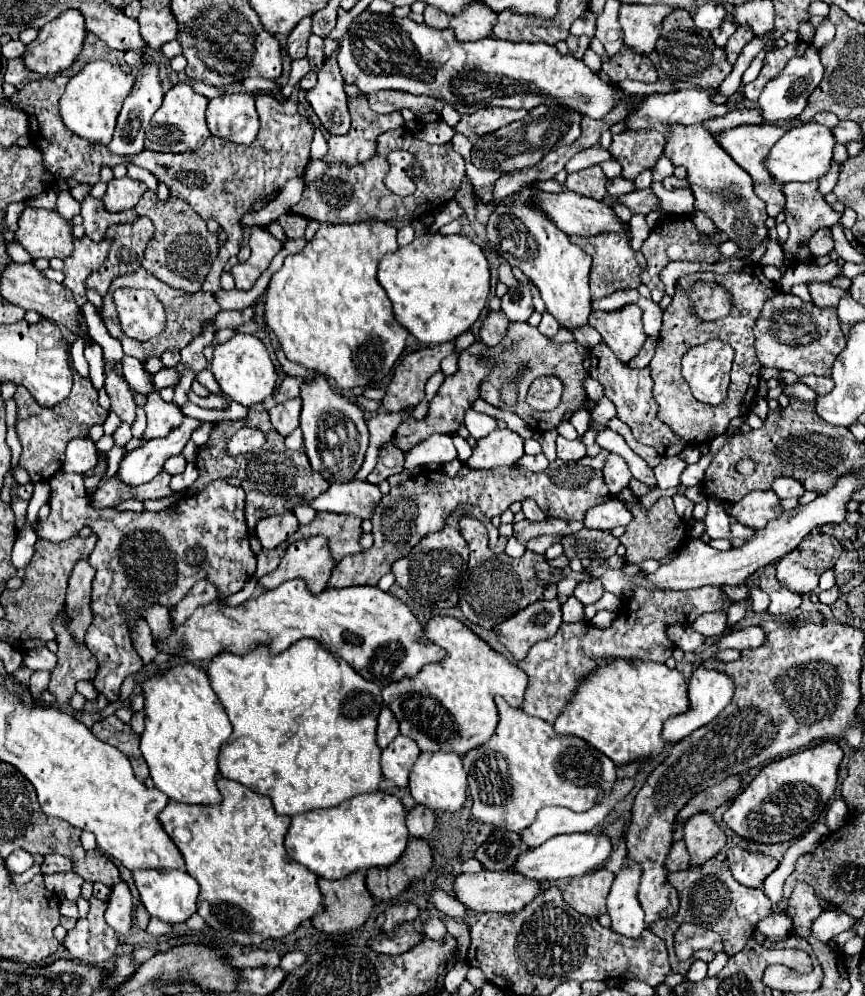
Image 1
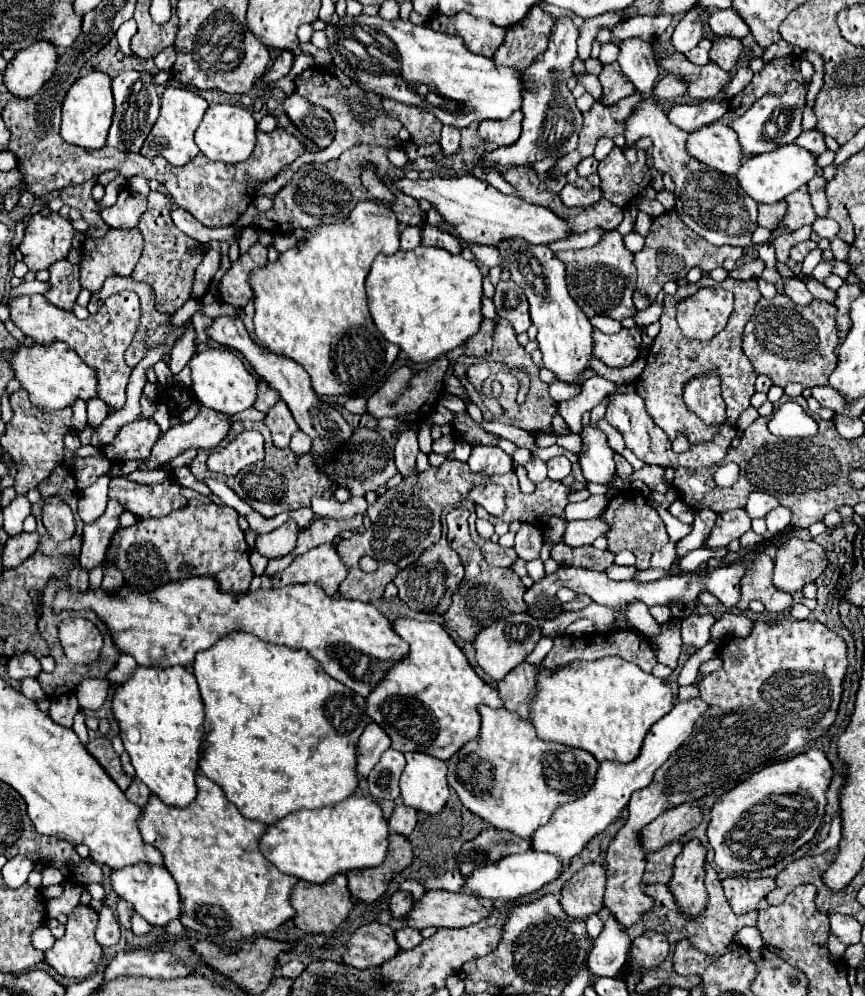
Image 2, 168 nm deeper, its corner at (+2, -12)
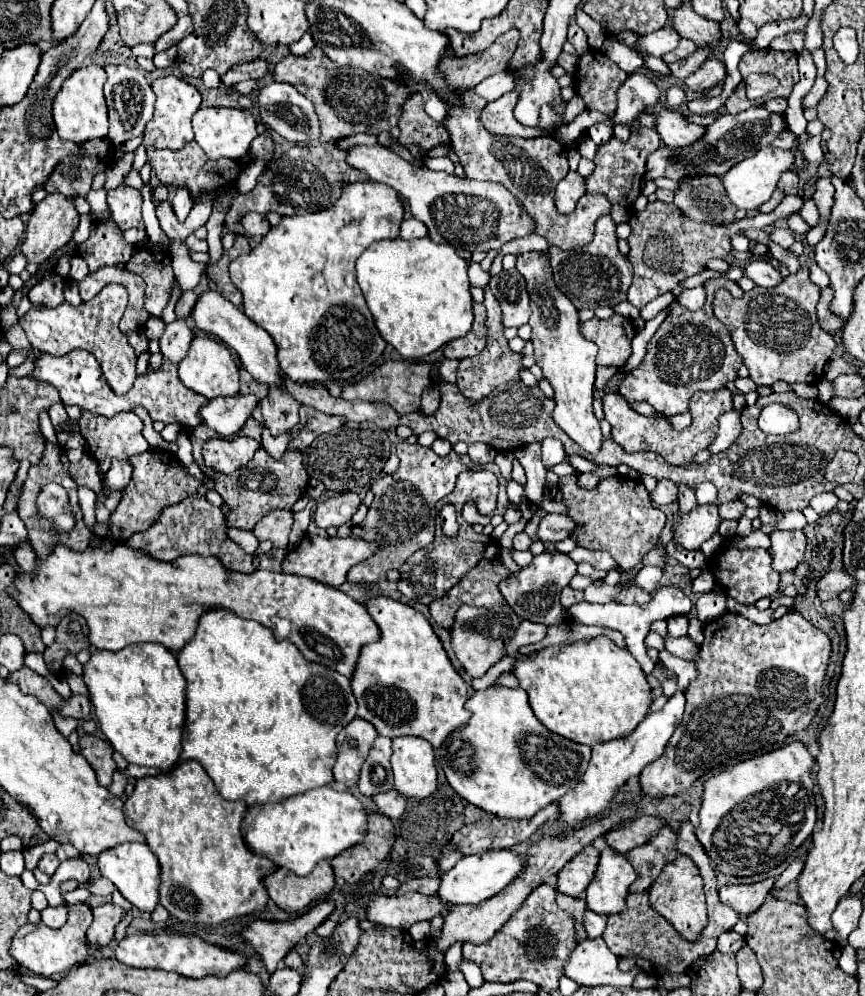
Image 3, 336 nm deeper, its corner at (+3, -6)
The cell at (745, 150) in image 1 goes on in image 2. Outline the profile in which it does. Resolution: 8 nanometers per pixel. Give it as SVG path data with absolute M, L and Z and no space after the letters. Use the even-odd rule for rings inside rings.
M719 121L689 133L687 153L703 165L727 175L735 175L743 163L741 145L735 131L731 131L727 125L721 125Z

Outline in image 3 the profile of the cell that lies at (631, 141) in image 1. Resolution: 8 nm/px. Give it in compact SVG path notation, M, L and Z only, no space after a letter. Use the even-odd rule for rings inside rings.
M642 129L640 133L630 135L630 139L626 143L618 141L616 137L612 137L608 141L608 145L598 147L598 153L594 157L596 169L586 179L586 191L588 193L602 193L602 195L606 195L612 205L630 207L636 201L636 197L640 195L640 183L642 183L644 173L646 173L646 159L654 151L654 149L648 149L646 133L648 133L648 129Z

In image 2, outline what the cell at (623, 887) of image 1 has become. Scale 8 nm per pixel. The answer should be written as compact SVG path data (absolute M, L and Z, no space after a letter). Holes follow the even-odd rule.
M609 917L605 921L605 929L595 939L593 949L587 957L589 971L597 977L611 977L611 979L619 977L627 961L629 945L631 939L627 937L625 929L619 925L619 921Z

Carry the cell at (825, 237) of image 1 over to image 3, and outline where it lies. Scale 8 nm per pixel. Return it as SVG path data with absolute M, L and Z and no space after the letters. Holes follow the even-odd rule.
M774 229L774 231L770 233L770 237L772 237L772 241L774 241L776 245L780 245L780 247L784 247L784 249L788 249L788 247L796 241L796 237L794 237L794 233L792 233L790 229Z

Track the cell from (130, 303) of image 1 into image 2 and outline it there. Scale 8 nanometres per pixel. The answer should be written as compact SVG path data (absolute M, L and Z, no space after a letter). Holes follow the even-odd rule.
M121 291L105 299L105 305L99 307L95 315L79 321L71 311L63 311L51 305L43 295L17 297L9 303L11 321L37 345L51 345L55 341L65 341L69 347L77 351L77 355L97 371L99 375L99 397L107 403L111 411L117 411L125 405L125 387L131 375L131 367L127 367L123 355L129 347L137 323L139 323L139 297L133 291Z

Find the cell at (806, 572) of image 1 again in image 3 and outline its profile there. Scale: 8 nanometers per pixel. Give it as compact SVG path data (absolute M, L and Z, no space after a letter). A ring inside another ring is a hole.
M774 531L772 539L772 569L778 573L794 571L806 553L806 535L802 531Z

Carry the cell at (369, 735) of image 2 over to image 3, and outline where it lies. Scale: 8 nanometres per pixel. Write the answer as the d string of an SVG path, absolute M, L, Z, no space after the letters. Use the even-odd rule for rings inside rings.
M356 717L338 735L338 759L334 765L334 779L352 787L358 783L360 767L366 761L378 731L368 721Z

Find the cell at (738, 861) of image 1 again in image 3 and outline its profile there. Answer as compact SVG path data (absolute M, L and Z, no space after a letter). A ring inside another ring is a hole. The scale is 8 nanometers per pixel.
M770 877L752 885L724 885L720 887L720 901L742 915L750 915L754 909L758 909L764 903L774 883L776 879Z

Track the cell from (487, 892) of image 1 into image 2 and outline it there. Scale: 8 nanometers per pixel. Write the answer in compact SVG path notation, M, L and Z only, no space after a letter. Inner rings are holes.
M427 891L417 899L405 915L405 925L413 929L425 927L469 927L485 919L493 909L491 899L479 899L469 893Z

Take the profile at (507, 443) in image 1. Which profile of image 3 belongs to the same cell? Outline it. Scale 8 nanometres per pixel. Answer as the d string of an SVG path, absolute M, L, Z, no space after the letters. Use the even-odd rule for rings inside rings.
M472 443L468 447L468 457L478 465L488 465L494 461L496 449L492 449L490 445L484 445L484 443Z

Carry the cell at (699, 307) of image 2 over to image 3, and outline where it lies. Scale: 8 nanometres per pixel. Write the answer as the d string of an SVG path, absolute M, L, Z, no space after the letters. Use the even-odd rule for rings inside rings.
M802 265L800 271L796 275L788 275L782 285L772 289L754 287L740 299L732 297L726 289L718 289L714 295L714 317L728 327L734 347L744 357L744 365L750 369L750 379L756 385L772 385L778 379L786 383L818 383L824 377L824 367L836 349L836 341L818 325L816 305L820 299L820 287L810 281L808 273L808 267Z

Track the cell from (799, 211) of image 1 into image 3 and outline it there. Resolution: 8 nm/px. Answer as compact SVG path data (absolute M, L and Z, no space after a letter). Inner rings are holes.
M794 171L790 173L784 173L782 175L782 181L778 183L778 187L784 191L784 193L798 193L800 187L798 187L798 175Z

